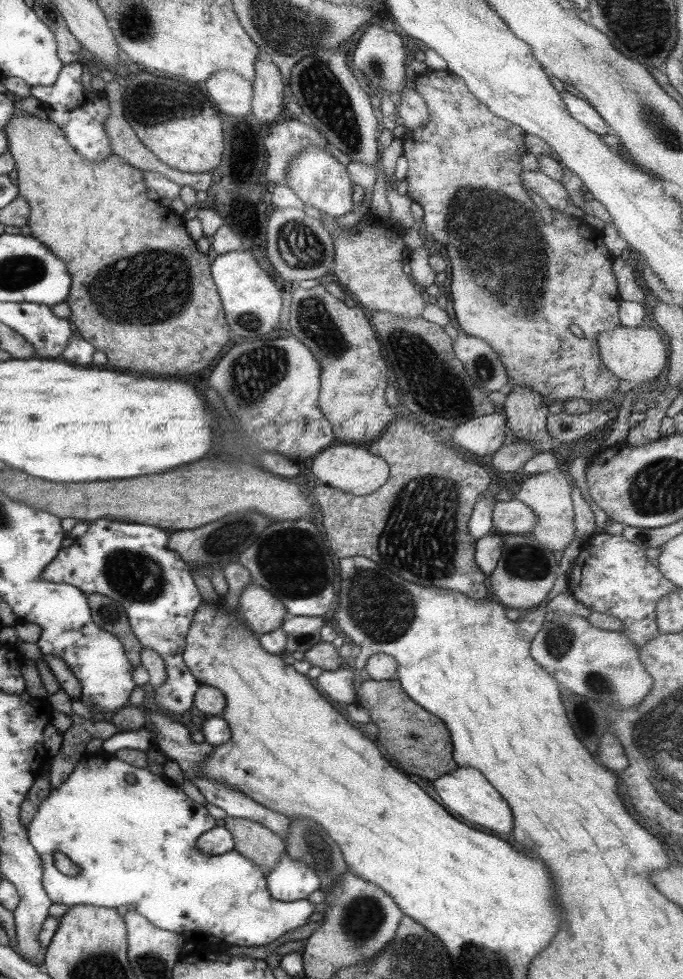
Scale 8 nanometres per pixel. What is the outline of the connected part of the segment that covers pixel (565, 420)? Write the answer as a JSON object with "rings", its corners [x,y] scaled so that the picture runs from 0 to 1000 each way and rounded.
{"rings":[[[871,416],[851,423],[830,423],[823,420],[814,424],[802,424],[799,438],[802,444],[817,453],[830,451],[862,443],[874,435],[883,435],[892,425],[892,422]]]}

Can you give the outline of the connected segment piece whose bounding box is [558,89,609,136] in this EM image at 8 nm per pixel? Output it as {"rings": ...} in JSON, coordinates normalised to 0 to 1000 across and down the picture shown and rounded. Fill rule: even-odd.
{"rings":[[[826,91],[817,94],[820,102],[824,103],[827,112],[845,126],[852,127],[859,133],[871,138],[886,138],[892,133],[883,122],[871,114],[871,111],[859,104],[842,99]]]}

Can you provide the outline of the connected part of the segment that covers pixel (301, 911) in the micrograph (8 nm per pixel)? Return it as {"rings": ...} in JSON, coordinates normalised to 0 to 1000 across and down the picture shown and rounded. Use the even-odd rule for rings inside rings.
{"rings":[[[158,770],[149,772],[123,772],[113,777],[110,784],[81,807],[75,807],[69,815],[60,819],[50,837],[42,840],[40,845],[40,855],[44,858],[47,866],[60,877],[63,887],[61,907],[76,922],[94,923],[98,925],[110,925],[113,923],[129,923],[130,925],[151,927],[171,927],[171,925],[186,925],[186,923],[198,923],[198,931],[202,932],[212,940],[217,940],[227,948],[240,951],[255,952],[256,954],[268,954],[268,952],[281,952],[286,957],[297,958],[307,963],[324,962],[327,964],[338,964],[343,966],[367,966],[379,967],[398,963],[406,958],[411,958],[414,954],[438,948],[447,944],[455,945],[461,942],[464,934],[458,931],[461,924],[452,922],[449,918],[430,919],[429,921],[411,921],[400,919],[392,912],[388,900],[388,891],[379,885],[373,885],[366,878],[356,876],[347,869],[338,868],[327,872],[315,874],[300,874],[286,866],[286,859],[291,854],[312,847],[315,837],[299,825],[299,822],[283,819],[265,806],[264,803],[252,798],[239,796],[236,792],[227,792],[214,784],[204,784],[189,781],[174,775]],[[186,791],[192,791],[189,795],[198,797],[198,801],[186,801]],[[86,870],[94,872],[104,880],[117,887],[113,895],[94,895],[85,891],[78,884],[78,871]]]}

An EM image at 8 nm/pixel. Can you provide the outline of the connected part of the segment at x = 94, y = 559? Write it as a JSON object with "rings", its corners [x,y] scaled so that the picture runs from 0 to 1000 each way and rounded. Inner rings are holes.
{"rings":[[[157,530],[136,531],[130,533],[122,547],[108,550],[104,557],[86,561],[81,570],[63,581],[59,589],[76,596],[102,597],[122,607],[149,607],[183,621],[189,639],[204,658],[208,662],[230,666],[240,676],[240,696],[224,706],[228,725],[262,733],[268,727],[280,723],[283,708],[290,702],[286,692],[271,680],[265,665],[283,627],[296,611],[275,583],[277,578],[246,559],[245,546],[246,541],[215,535]]]}

